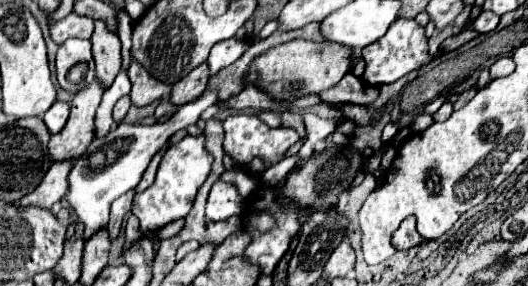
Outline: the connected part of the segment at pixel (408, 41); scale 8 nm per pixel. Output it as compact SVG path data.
M405 18L395 20L391 24L391 28L387 30L387 34L383 38L379 38L379 42L365 46L361 52L361 58L365 60L365 72L361 74L361 80L365 86L391 84L391 82L399 80L401 76L405 76L413 70L419 70L421 66L425 66L427 62L433 60L433 56L429 54L425 28L421 24L417 24L415 20L405 20Z

